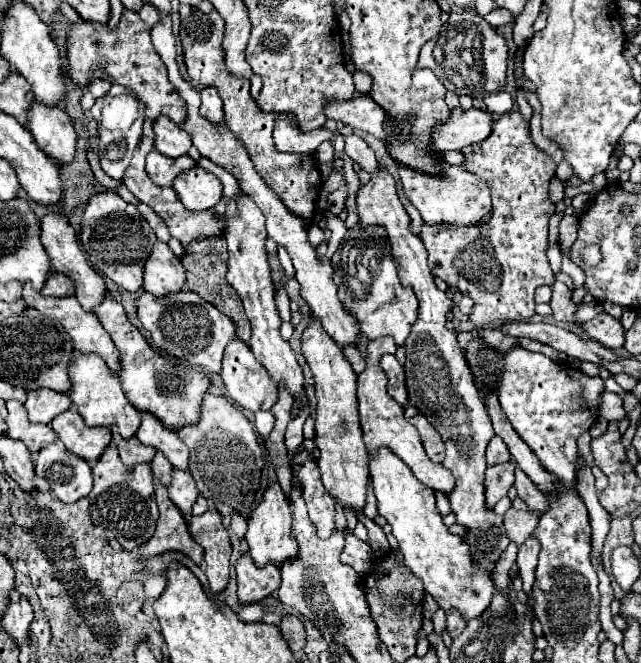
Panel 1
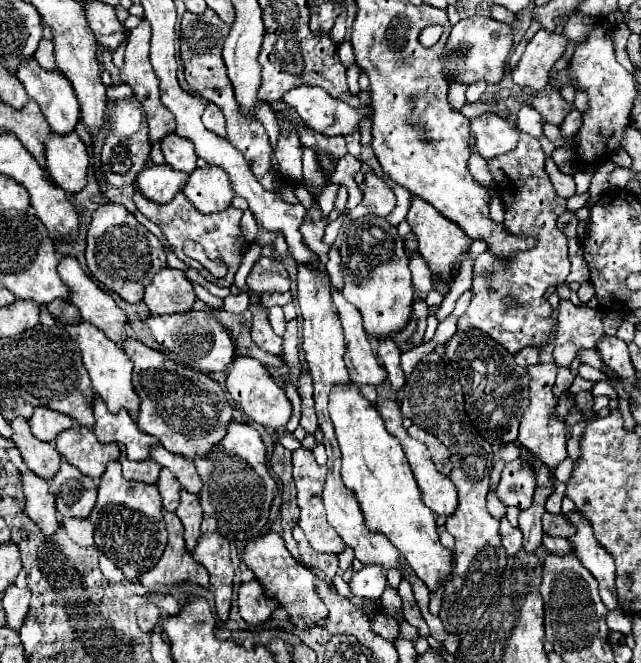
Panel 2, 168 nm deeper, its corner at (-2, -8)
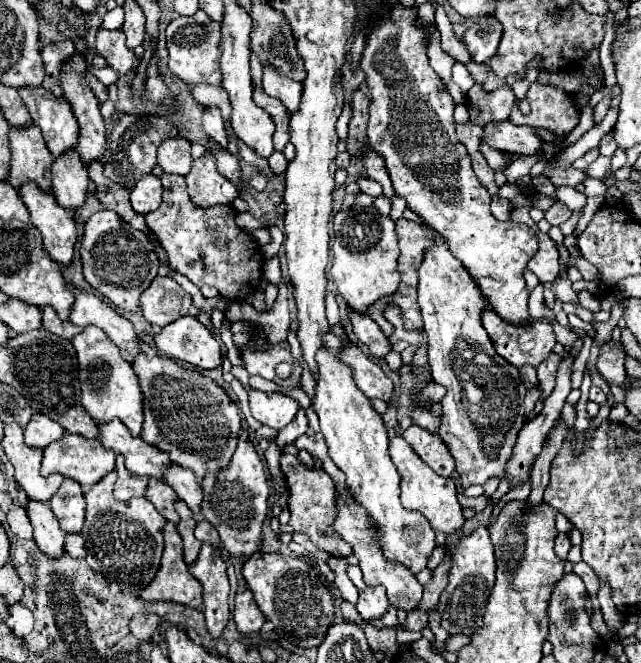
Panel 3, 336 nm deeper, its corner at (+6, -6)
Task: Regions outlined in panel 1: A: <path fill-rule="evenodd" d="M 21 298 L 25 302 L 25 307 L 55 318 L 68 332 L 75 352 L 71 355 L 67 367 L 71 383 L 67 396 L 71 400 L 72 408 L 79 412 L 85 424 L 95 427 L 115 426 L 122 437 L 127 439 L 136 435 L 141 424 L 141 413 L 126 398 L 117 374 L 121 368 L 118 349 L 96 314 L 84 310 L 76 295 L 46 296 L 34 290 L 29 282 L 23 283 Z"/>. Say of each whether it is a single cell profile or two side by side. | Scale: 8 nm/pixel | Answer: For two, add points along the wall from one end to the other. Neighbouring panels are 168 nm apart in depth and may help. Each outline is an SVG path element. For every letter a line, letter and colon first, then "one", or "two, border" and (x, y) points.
A: two, border (75, 351), (77, 350), (81, 353), (93, 352), (116, 373)

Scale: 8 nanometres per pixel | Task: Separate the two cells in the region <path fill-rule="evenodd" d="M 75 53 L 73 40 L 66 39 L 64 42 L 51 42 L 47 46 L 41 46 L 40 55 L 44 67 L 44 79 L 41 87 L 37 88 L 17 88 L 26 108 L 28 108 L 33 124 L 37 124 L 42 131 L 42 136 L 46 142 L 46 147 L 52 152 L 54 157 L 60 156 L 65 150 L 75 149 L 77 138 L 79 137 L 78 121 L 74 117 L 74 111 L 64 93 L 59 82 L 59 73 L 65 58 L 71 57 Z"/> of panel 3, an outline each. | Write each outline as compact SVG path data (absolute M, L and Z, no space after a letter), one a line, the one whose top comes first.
M66 39L64 42L51 42L47 46L41 46L40 55L44 67L44 79L41 87L50 90L57 97L64 97L59 82L59 73L65 58L75 53L73 40Z
M44 87L17 88L26 108L28 108L33 124L37 124L42 131L46 147L54 157L60 156L65 150L75 149L79 137L78 121L74 117L74 111L65 97L57 97Z

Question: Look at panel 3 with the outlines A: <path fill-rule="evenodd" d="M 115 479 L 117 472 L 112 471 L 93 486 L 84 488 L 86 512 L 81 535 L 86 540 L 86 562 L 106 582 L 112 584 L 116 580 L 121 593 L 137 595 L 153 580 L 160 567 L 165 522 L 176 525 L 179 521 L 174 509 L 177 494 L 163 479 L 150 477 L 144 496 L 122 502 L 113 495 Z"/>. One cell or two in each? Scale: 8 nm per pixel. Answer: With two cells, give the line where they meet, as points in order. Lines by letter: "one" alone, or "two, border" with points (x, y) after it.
A: two, border (144, 495), (155, 508), (167, 520)

